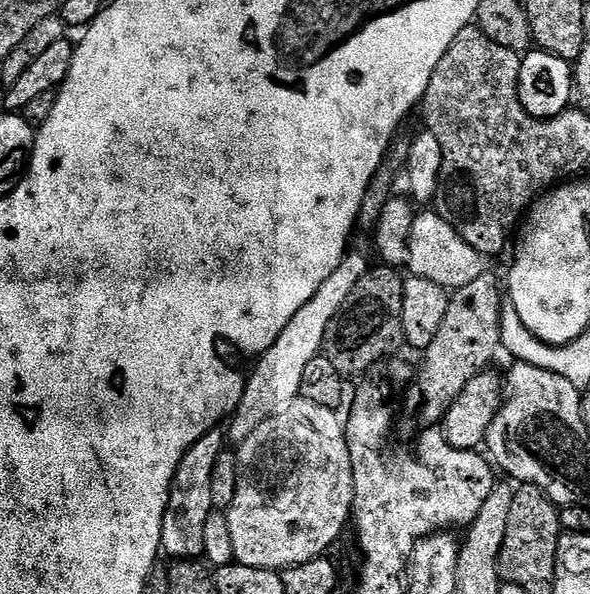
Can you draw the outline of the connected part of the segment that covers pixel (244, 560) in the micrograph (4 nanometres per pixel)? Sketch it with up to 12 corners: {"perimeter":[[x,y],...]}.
{"perimeter":[[300,398],[235,452],[234,560],[280,572],[350,526],[345,419]]}

